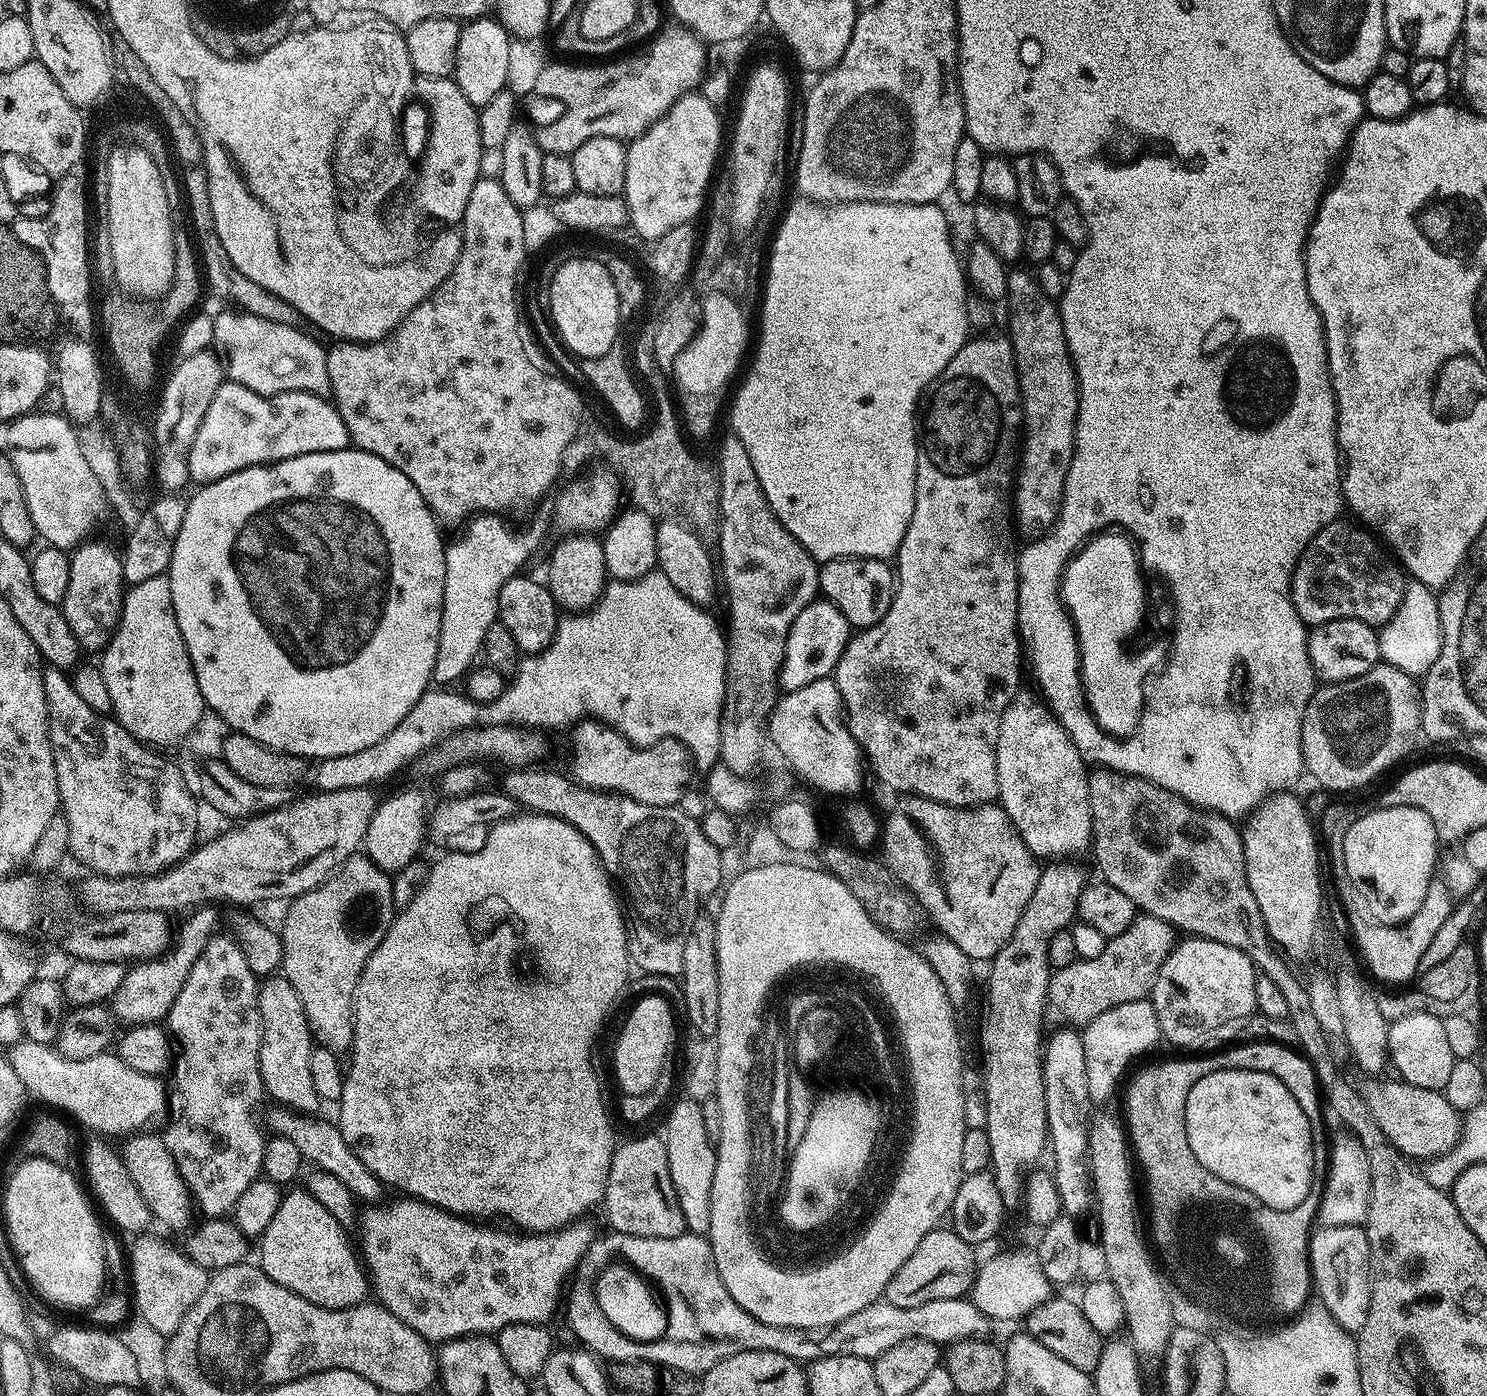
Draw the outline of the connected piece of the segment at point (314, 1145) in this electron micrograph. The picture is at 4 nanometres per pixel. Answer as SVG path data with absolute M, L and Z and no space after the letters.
M276 1106L273 1109L273 1112L269 1116L267 1113L266 1116L270 1128L270 1123L272 1123L271 1131L277 1136L290 1138L290 1142L294 1142L294 1146L298 1146L298 1150L309 1165L312 1164L321 1172L334 1174L334 1178L338 1178L338 1182L342 1182L342 1186L346 1186L346 1190L350 1190L350 1194L354 1194L357 1201L376 1200L383 1192L386 1192L385 1185L381 1184L380 1179L374 1174L370 1174L370 1170L366 1170L366 1166L362 1166L358 1154L354 1154L354 1150L350 1150L346 1138L342 1138L339 1127L335 1123L327 1124L324 1120L312 1120L306 1116L298 1117L283 1106Z

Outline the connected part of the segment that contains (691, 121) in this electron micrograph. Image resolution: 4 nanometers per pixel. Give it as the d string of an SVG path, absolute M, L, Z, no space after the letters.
M701 94L684 95L680 100L674 102L674 104L670 106L668 112L665 112L663 116L656 119L656 121L654 121L653 124L641 134L641 136L637 136L635 140L627 145L628 157L626 158L626 182L624 183L624 191L622 195L624 197L624 204L628 208L628 224L635 235L640 237L641 241L655 242L662 238L667 231L673 230L676 226L692 224L693 221L695 221L695 216L700 212L700 207L702 207L703 204L705 207L706 197L709 195L710 185L714 180L712 171L716 168L716 159L719 158L720 160L722 156L722 150L720 154L720 116L716 112L719 112L717 105L711 104L711 102Z

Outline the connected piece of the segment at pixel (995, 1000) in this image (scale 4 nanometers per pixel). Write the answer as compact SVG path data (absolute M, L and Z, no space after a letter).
M1072 862L1049 863L1043 869L1038 878L1038 886L1034 886L1034 895L1030 902L1026 902L1026 910L1022 910L1022 918L1018 918L1018 926L1014 926L1014 934L998 950L998 954L990 961L992 969L988 972L988 993L984 996L984 1013L980 1016L980 1052L984 1055L984 1120L983 1127L988 1130L990 1138L990 1154L992 1155L992 1167L990 1169L993 1178L998 1182L998 1190L1002 1194L1005 1205L1012 1206L1012 1203L1019 1201L1024 1195L1025 1181L1030 1173L1037 1167L1040 1155L1045 1155L1048 1144L1048 1123L1046 1122L1046 1094L1044 1093L1044 1079L1042 1070L1044 1069L1044 1046L1046 1043L1046 1031L1044 1032L1044 1007L1049 1007L1050 997L1048 995L1048 983L1052 981L1053 969L1048 966L1048 951L1050 950L1050 938L1054 934L1065 931L1077 919L1080 910L1080 896L1086 887L1084 872L1082 869L1072 865Z

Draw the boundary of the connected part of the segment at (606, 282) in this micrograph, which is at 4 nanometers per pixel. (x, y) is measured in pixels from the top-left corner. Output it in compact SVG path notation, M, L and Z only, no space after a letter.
M573 255L556 265L549 287L551 323L563 347L576 358L606 354L620 328L618 290L614 290L614 278L610 278L607 263L600 260Z

